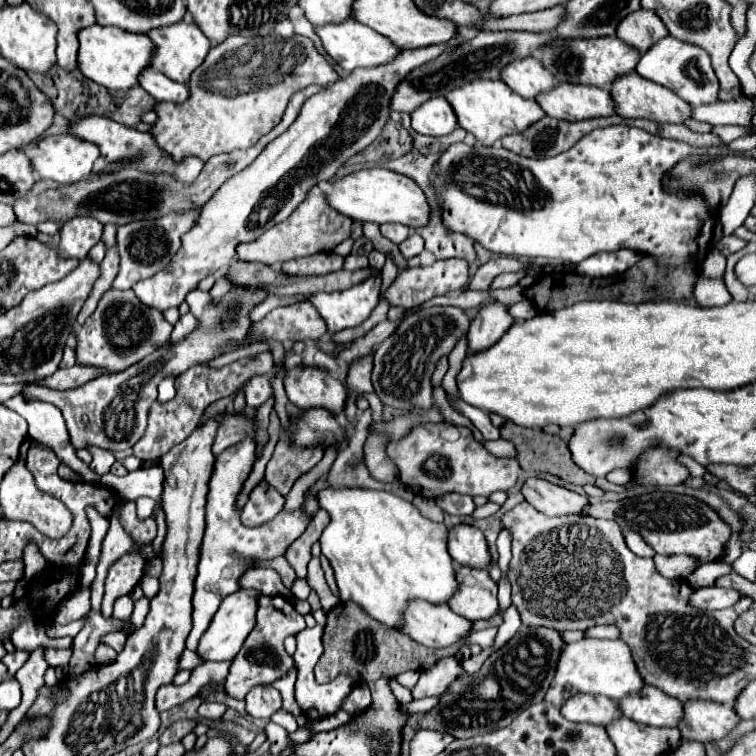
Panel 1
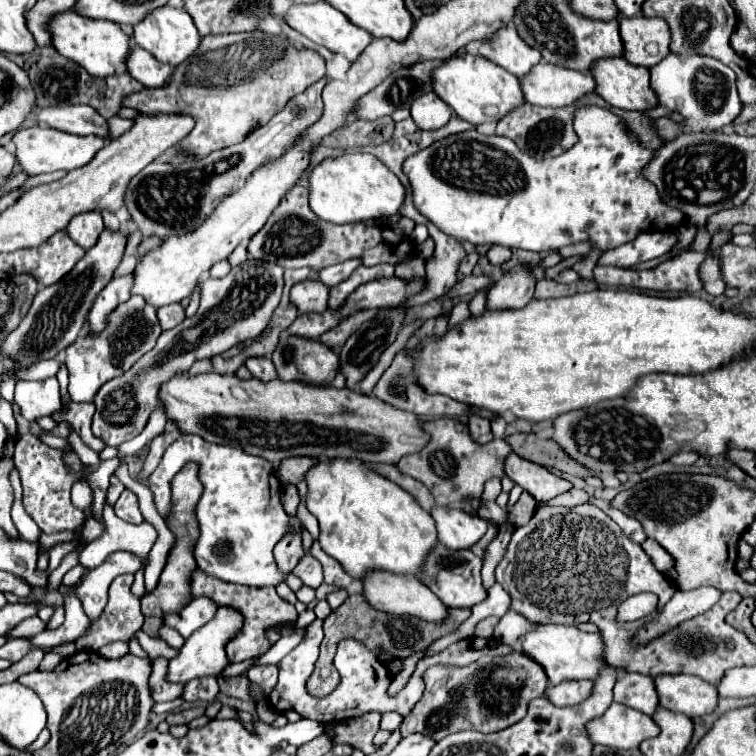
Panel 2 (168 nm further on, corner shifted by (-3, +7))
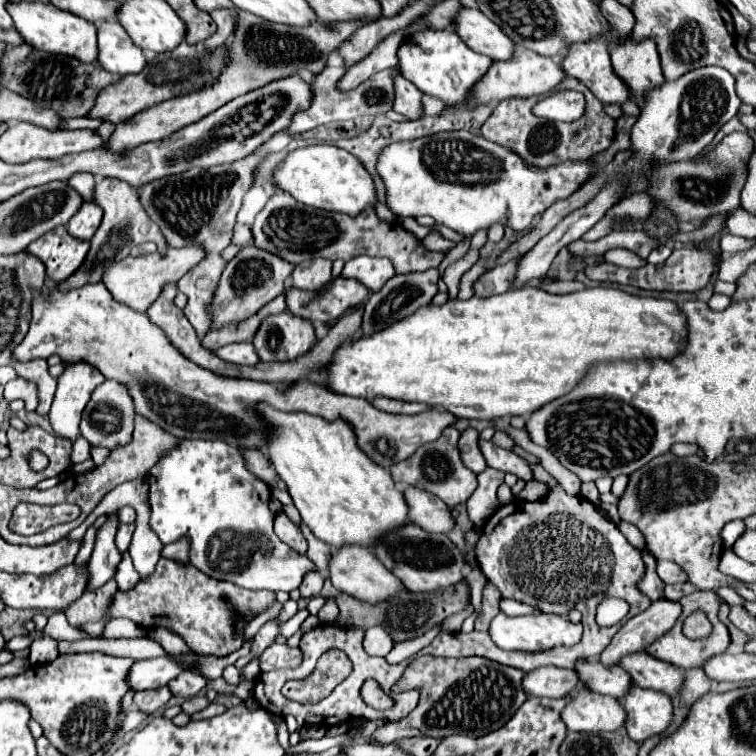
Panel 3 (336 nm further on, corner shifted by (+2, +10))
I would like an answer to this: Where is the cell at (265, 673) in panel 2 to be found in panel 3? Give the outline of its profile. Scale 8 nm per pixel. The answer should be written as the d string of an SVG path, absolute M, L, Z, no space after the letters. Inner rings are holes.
M271 645L263 655L261 655L261 671L273 671L273 669L283 669L289 663L287 661L299 661L301 663L301 649L299 647L289 647L289 645Z

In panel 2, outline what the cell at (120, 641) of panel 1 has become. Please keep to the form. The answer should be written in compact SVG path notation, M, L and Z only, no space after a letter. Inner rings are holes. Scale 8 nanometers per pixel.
M66 596L64 602L68 602L70 612L66 614L66 620L60 628L40 632L36 636L26 638L34 648L52 648L52 646L58 646L58 644L70 644L70 642L80 640L86 634L86 630L90 626L90 620L82 612L82 604L78 602L78 598L76 596Z

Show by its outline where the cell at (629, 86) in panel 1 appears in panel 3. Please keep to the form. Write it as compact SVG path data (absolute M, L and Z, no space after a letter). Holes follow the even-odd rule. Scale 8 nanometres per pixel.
M599 39L571 45L561 67L565 75L573 75L589 87L601 103L619 103L631 97L627 85L613 73L607 45Z

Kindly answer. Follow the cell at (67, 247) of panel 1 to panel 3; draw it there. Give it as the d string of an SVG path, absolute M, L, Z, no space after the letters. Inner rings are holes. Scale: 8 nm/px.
M83 203L77 211L77 215L71 217L71 221L67 223L67 231L83 241L89 241L93 237L93 233L97 231L97 227L101 225L103 219L103 209L95 203Z

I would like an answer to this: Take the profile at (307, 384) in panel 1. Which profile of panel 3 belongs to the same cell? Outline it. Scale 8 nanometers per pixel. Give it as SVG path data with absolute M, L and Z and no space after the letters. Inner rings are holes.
M289 311L265 317L253 337L253 347L259 355L261 361L293 361L297 359L297 355L303 355L311 349L315 341L315 329L311 325L309 319L303 317L295 317Z

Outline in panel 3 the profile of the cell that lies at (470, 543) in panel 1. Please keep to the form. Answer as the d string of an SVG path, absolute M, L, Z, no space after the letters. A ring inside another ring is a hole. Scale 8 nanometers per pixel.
M405 487L403 495L409 507L411 523L429 533L449 533L453 529L453 517L449 507L441 499L433 497L433 493L417 487Z

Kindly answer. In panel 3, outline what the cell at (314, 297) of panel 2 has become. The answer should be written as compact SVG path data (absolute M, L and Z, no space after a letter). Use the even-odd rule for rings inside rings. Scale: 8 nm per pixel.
M313 259L303 261L291 273L293 285L299 289L319 289L331 279L331 261L329 259Z

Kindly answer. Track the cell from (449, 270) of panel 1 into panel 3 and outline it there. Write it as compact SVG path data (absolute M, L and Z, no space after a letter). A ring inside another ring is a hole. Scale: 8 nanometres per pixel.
M337 277L331 279L325 287L319 291L303 291L297 287L291 287L285 293L287 309L297 315L309 319L319 319L323 323L337 321L349 307L357 307L367 299L371 293L361 285L359 281Z

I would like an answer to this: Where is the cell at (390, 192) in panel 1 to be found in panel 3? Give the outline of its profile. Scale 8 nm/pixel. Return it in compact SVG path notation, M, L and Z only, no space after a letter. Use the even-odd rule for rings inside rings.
M327 143L307 145L291 151L273 171L273 185L307 207L343 211L349 215L361 213L361 209L373 205L375 199L373 179L357 161L357 157Z

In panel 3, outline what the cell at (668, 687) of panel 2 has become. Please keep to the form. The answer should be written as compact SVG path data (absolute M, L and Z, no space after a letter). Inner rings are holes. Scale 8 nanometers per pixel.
M635 651L621 657L621 667L631 675L633 683L649 689L657 689L673 697L681 687L683 671L667 661L661 661L647 651Z

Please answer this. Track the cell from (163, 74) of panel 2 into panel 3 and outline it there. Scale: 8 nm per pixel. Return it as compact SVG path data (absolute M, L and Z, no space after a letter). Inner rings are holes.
M115 19L97 23L97 61L99 65L115 75L139 73L145 67L145 55Z

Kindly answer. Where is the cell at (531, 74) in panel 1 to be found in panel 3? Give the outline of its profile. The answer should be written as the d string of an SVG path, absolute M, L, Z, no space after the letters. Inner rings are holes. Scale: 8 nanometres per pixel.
M475 7L459 9L453 21L453 31L475 53L487 55L495 61L507 61L515 49L513 41L509 41L509 37Z

